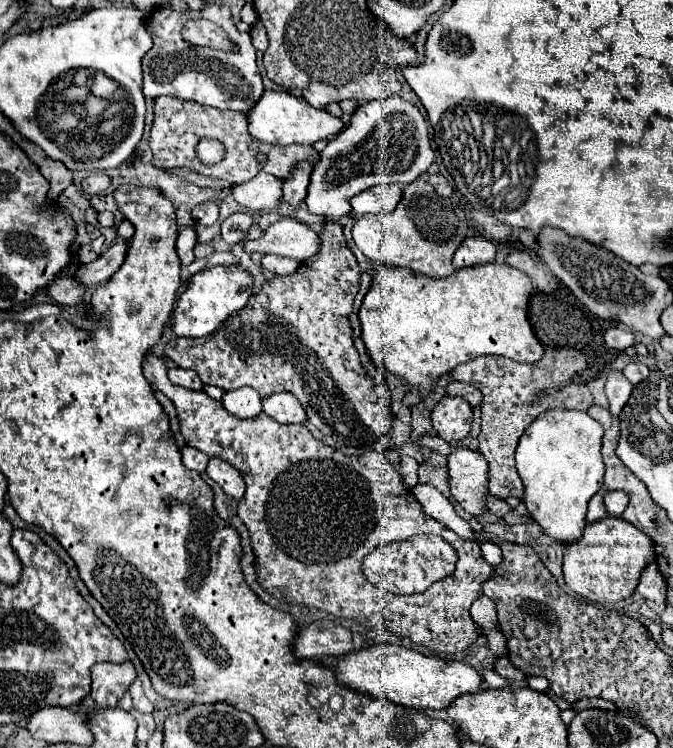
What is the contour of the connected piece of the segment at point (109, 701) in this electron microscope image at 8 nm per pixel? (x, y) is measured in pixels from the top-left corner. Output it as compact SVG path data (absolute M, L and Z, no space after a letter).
M131 660L111 664L95 664L91 666L91 698L95 700L97 708L111 708L117 706L123 694L129 690L129 686L135 680L135 668Z

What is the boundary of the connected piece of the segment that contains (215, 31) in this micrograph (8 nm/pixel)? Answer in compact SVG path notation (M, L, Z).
M189 20L183 26L183 40L197 46L233 50L233 42L229 40L229 36L215 22L209 22L209 20Z

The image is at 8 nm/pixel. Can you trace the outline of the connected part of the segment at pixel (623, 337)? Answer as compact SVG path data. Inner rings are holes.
M611 326L605 332L605 344L609 348L615 348L615 350L625 350L625 348L633 346L633 332L617 328L617 326Z

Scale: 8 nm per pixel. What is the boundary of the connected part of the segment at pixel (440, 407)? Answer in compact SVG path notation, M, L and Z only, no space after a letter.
M443 396L431 412L431 422L439 438L449 444L459 444L471 430L471 416L473 410L467 400Z

